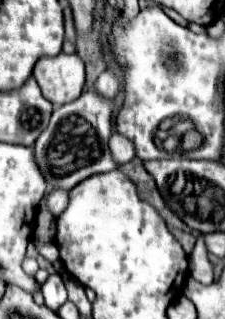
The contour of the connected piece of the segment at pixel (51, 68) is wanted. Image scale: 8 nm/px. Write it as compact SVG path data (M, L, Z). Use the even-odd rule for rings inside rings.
M57 54L53 58L43 56L35 68L33 76L47 100L53 106L77 100L85 86L85 64L77 54Z

